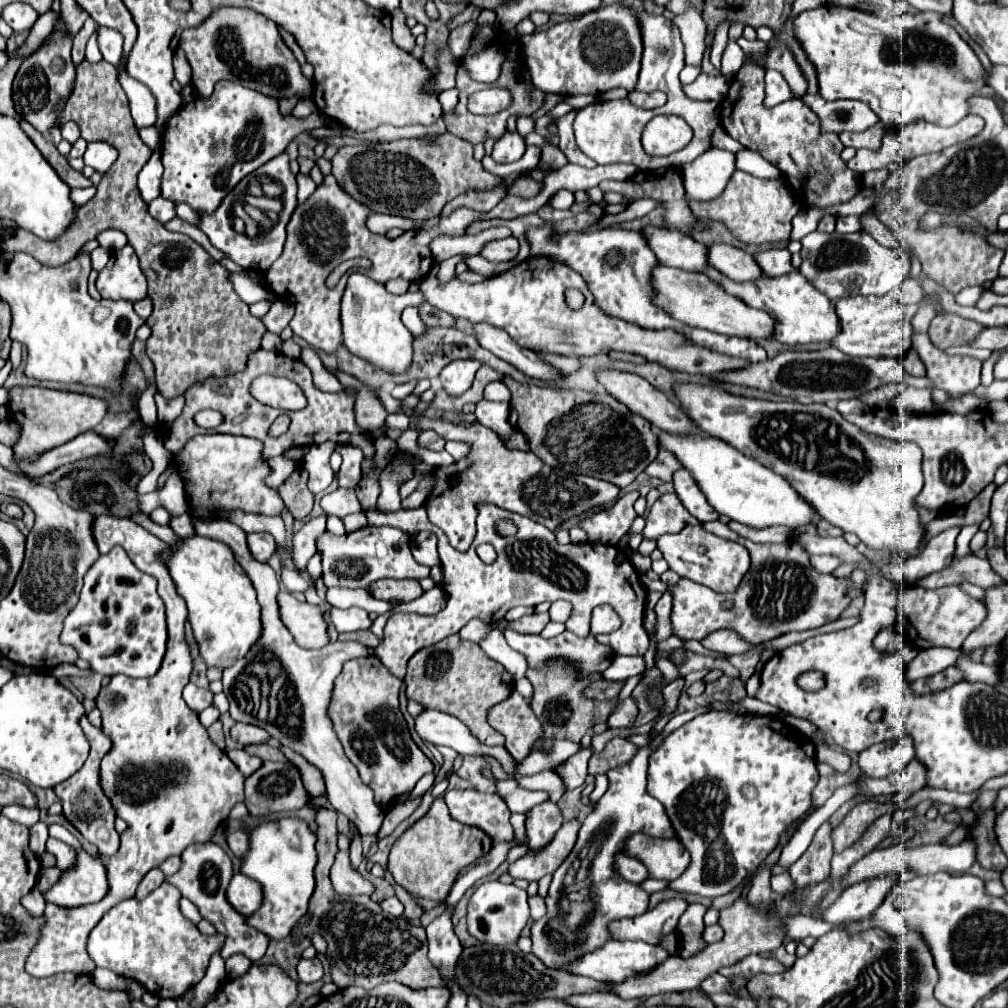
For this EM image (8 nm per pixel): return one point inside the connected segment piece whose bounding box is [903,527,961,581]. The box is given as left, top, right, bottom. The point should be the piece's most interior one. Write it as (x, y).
(939, 551)

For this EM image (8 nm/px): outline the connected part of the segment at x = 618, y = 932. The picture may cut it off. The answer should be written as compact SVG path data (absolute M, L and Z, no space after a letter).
M681 897L661 901L643 915L613 921L613 925L609 925L609 937L617 941L645 941L649 945L661 945L661 937L675 931L685 909L687 903Z

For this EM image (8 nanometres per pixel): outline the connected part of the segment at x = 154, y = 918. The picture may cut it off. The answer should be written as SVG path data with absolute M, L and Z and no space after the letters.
M161 883L143 901L135 897L121 901L91 931L89 957L97 967L137 981L159 999L179 999L203 979L209 957L223 947L223 935L203 935L181 915L179 899L181 893L175 885Z

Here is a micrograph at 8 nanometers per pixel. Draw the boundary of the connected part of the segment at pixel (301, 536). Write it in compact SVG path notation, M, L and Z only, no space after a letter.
M327 515L309 519L301 527L301 531L297 531L293 535L291 559L293 559L293 565L297 571L305 571L309 559L315 555L315 539L325 531L325 521L327 521Z

